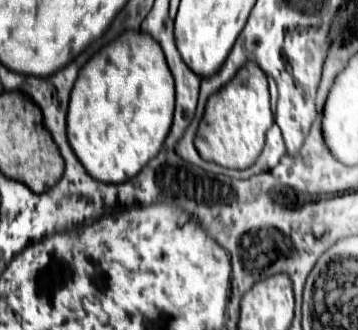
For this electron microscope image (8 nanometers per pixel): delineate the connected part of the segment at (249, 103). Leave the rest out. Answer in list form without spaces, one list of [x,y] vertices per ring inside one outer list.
[[[248,61],[240,71],[228,81],[218,93],[210,95],[206,103],[204,117],[198,127],[198,137],[206,145],[198,145],[198,153],[202,159],[214,161],[222,167],[230,169],[246,169],[254,165],[258,159],[266,131],[272,127],[274,115],[270,109],[270,95],[268,95],[268,79],[258,63]]]

